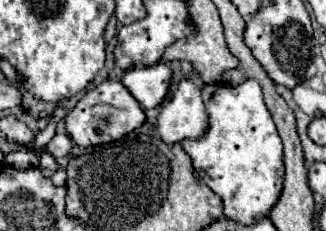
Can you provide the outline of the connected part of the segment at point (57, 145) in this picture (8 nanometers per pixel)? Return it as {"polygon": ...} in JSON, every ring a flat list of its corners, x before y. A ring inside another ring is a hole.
{"polygon":[[56,134,50,142,48,142,48,152,54,156,54,158,62,158,70,152,72,148,72,140,68,134]]}

